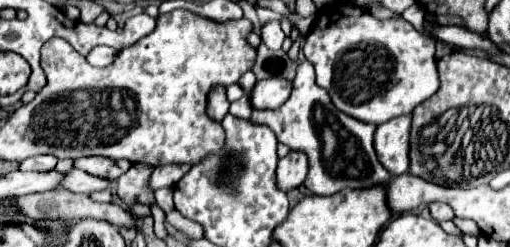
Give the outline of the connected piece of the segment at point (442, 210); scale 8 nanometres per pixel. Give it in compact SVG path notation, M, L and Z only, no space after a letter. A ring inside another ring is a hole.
M433 202L433 204L429 204L429 210L431 210L433 220L437 220L437 222L453 220L455 218L453 216L453 208L449 204L445 204L445 202Z

